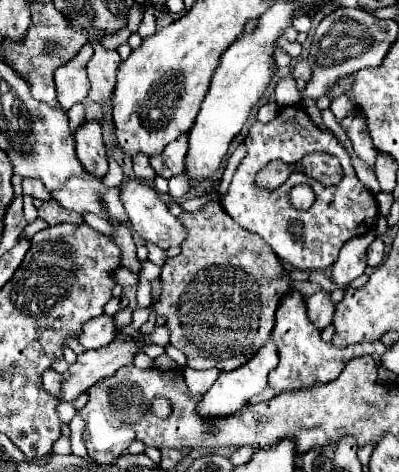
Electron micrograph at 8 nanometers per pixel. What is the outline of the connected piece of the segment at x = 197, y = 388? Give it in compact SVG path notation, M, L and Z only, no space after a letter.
M190 367L184 369L184 381L188 385L188 393L190 395L200 395L200 393L206 393L212 383L216 381L218 377L218 369L206 369L206 371L194 371Z

